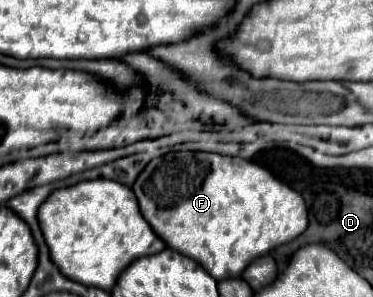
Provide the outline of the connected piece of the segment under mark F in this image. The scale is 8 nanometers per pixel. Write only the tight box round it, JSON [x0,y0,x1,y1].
[132,151,308,281]

